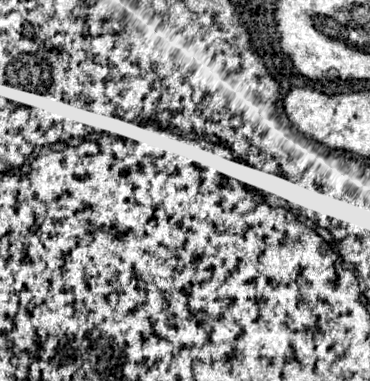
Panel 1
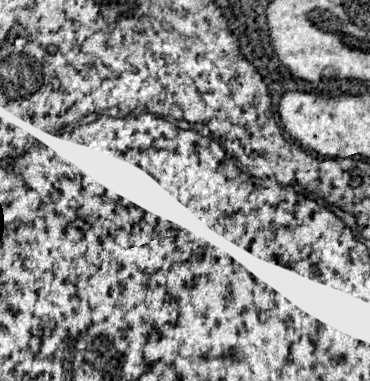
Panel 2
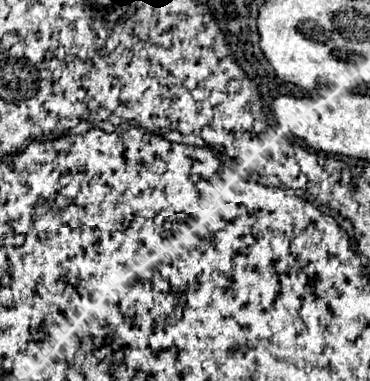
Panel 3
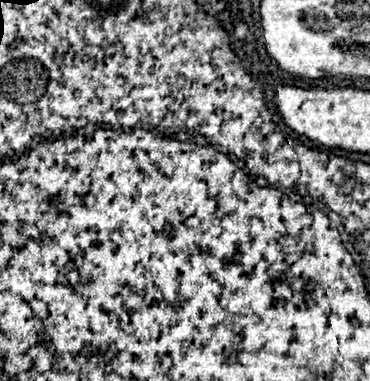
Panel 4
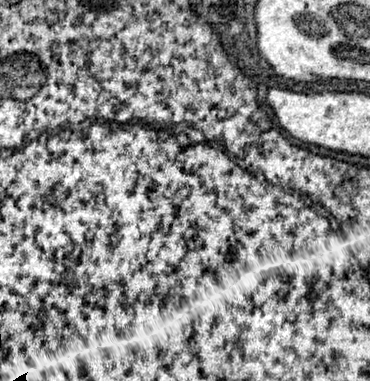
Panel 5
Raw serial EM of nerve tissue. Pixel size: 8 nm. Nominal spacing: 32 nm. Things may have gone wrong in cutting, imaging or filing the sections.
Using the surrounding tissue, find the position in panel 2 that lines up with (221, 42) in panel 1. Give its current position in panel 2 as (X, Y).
(216, 52)

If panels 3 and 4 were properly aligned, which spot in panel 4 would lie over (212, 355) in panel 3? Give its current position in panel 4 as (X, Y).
(206, 363)

